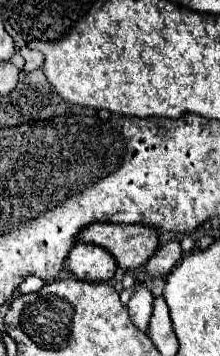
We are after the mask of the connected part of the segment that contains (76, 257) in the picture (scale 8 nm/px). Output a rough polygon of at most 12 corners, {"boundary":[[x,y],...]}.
{"boundary":[[77,243],[71,273],[81,281],[109,281],[115,257],[97,245]]}

